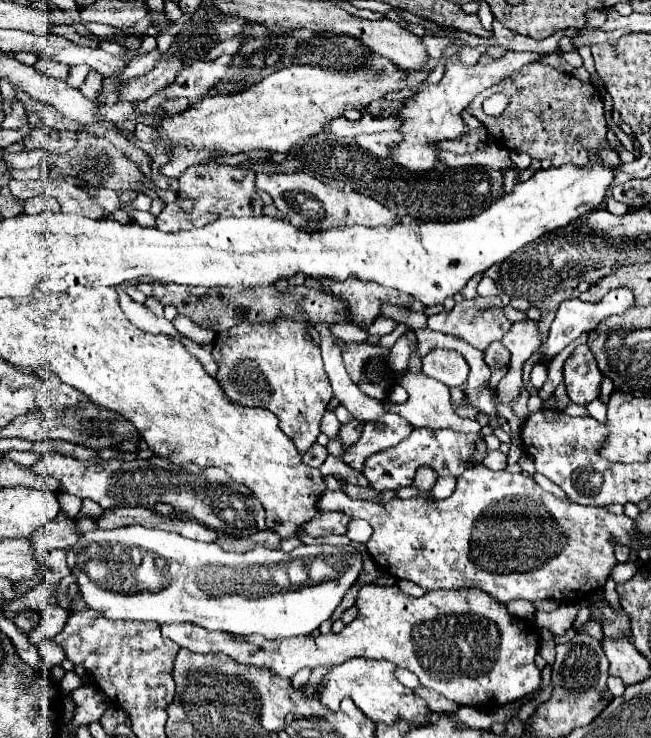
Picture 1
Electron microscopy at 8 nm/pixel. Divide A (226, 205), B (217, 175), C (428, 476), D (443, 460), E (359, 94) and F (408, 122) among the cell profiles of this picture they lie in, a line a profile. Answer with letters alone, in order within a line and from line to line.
A B
C
D
E
F

